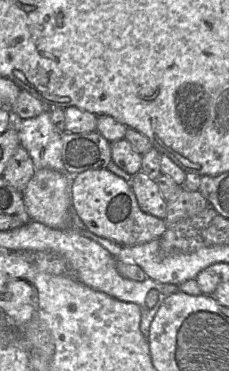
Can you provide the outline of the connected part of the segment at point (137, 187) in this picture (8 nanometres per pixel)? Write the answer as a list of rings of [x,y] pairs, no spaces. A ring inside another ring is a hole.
[[[140,170],[131,177],[129,184],[143,212],[165,219],[167,201],[154,180]]]

